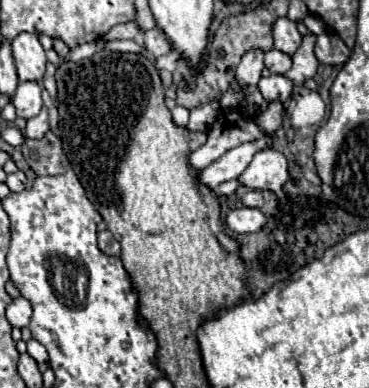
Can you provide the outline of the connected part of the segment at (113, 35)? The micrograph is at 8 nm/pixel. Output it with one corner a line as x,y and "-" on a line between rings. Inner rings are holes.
125,22
125,24
113,26
103,36
103,40
133,40
133,38
139,38
139,34
141,34
141,30
139,30
137,22

